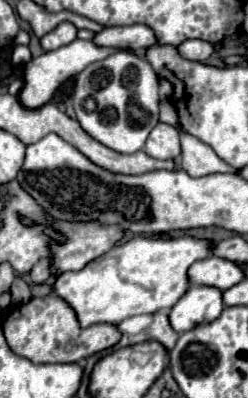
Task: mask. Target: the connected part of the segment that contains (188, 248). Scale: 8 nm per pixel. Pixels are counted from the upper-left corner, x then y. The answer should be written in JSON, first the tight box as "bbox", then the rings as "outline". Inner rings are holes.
{"bbox":[54,235,214,327],"outline":[[[136,235],[128,243],[120,243],[106,255],[90,261],[82,271],[58,275],[54,293],[72,305],[82,327],[96,323],[118,325],[120,321],[140,313],[156,313],[160,309],[170,311],[190,287],[188,267],[194,261],[206,259],[212,247],[214,241],[190,235],[172,239]]]}

